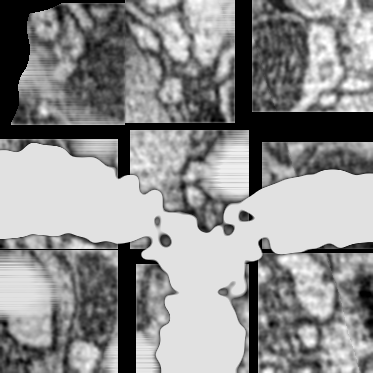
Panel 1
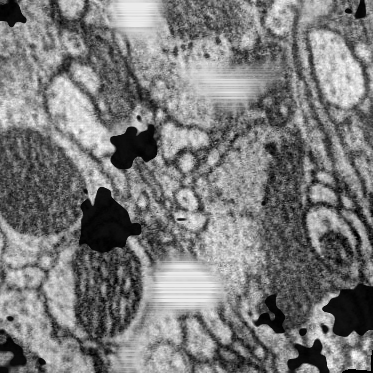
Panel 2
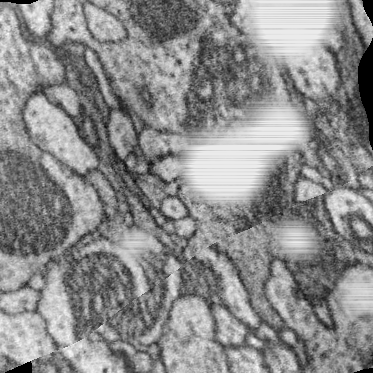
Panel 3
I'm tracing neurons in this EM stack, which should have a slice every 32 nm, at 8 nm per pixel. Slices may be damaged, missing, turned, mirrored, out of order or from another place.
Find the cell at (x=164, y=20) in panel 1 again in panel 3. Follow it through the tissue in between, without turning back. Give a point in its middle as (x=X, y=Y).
(x=230, y=333)

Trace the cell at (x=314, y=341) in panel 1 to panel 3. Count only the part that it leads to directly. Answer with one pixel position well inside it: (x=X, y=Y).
(x=64, y=95)

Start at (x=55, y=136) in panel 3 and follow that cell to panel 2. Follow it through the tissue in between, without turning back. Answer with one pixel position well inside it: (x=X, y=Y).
(x=76, y=114)

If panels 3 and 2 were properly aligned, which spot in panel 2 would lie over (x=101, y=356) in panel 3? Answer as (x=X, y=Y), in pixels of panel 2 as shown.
(x=69, y=353)

